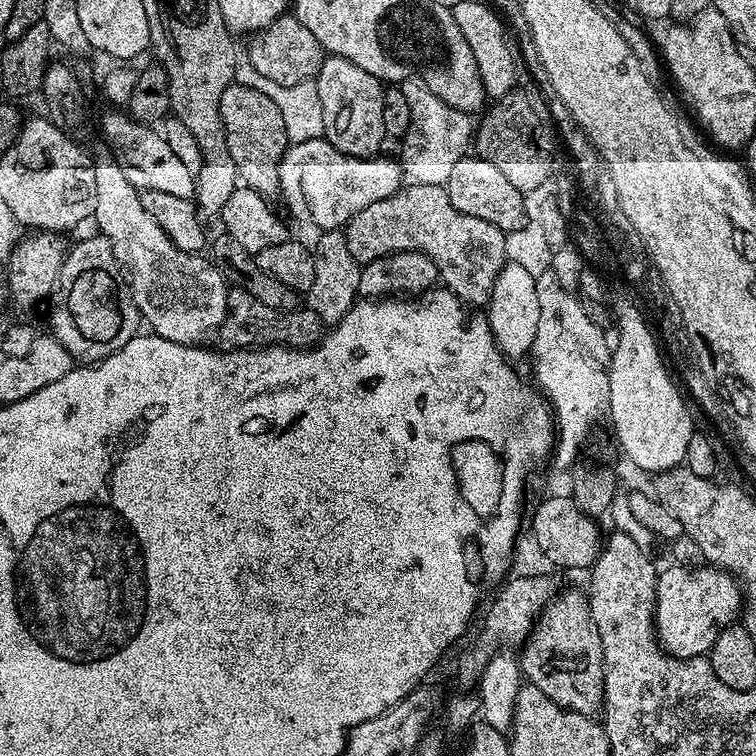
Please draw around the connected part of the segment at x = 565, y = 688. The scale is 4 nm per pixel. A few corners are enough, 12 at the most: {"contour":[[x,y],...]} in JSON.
{"contour":[[561,591],[518,652],[558,706],[604,707],[602,638],[587,595]]}

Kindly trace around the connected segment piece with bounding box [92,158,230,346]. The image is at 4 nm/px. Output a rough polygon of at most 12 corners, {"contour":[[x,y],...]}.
{"contour":[[111,158],[92,165],[99,235],[143,323],[203,345],[226,277],[146,214]]}

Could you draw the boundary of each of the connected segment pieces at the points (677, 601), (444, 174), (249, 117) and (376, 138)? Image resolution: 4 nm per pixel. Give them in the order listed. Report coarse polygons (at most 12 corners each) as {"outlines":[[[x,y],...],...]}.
{"outlines":[[[715,566],[656,578],[656,638],[680,660],[737,623],[742,588]],[[405,80],[403,175],[447,185],[473,143],[473,117]],[[242,82],[222,90],[226,150],[237,177],[280,191],[290,143],[274,98]],[[341,56],[314,79],[323,139],[342,154],[386,143],[385,85]]]}

